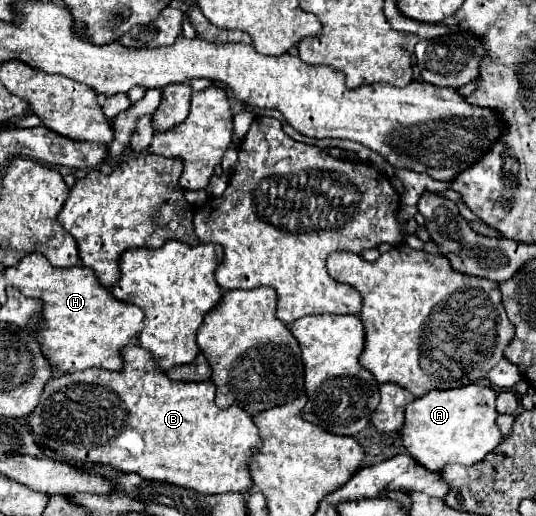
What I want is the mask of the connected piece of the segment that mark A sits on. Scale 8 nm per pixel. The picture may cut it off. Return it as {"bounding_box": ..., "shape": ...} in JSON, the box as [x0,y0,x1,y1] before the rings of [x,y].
{"bounding_box":[402,385,502,471],"shape":[[[466,385],[446,391],[428,391],[406,407],[408,423],[402,425],[406,451],[428,471],[442,471],[448,463],[474,465],[482,461],[502,441],[496,425],[496,391],[486,385]]]}

